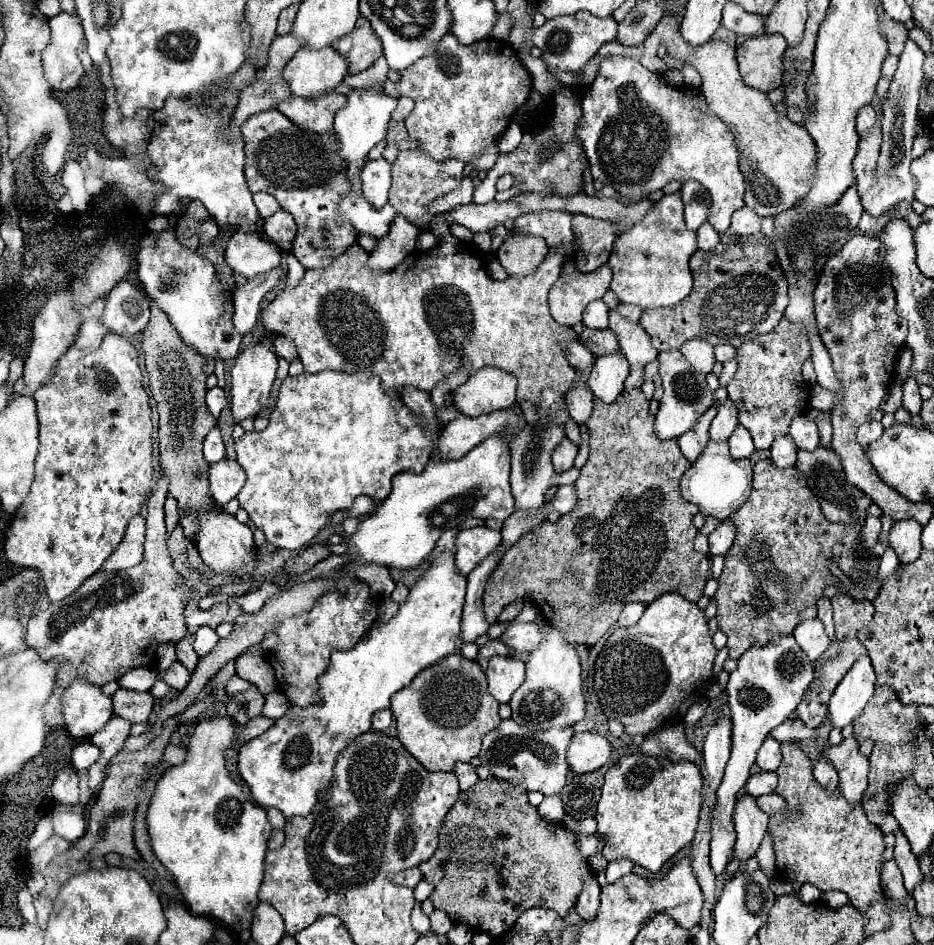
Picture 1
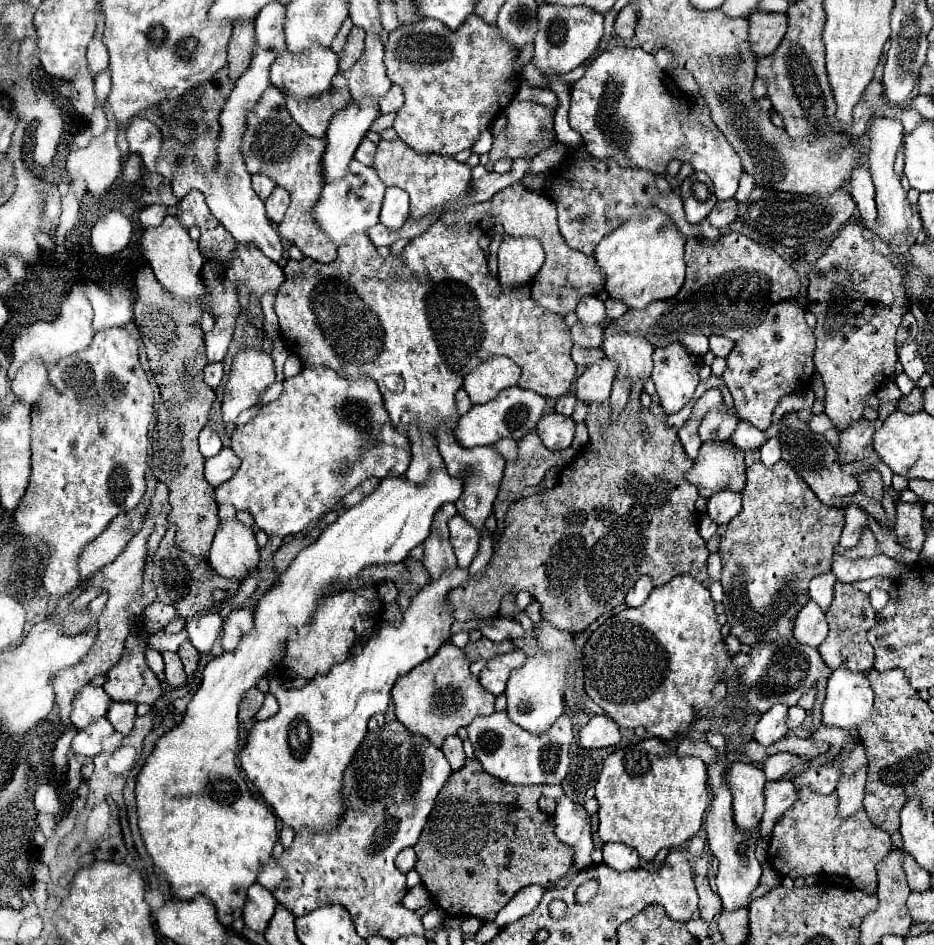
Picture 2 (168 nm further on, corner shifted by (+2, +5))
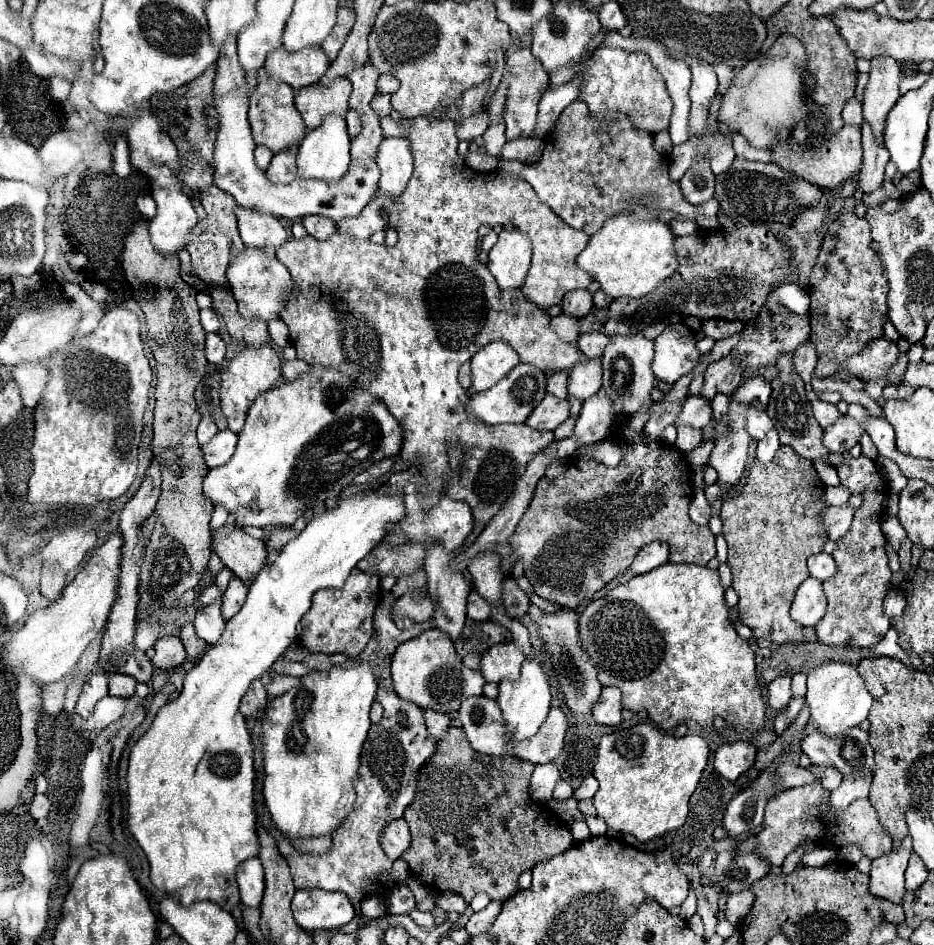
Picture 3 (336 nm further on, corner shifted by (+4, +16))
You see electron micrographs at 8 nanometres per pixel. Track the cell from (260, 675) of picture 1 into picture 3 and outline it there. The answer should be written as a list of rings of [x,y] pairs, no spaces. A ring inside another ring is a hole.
[[[231,578],[227,590],[223,592],[223,618],[231,620],[243,606],[247,596],[247,586],[239,578]]]

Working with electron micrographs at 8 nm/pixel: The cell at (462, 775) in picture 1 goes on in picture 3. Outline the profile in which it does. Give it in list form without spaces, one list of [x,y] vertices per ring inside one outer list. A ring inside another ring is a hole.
[[[423,708],[423,718],[425,718],[425,726],[427,726],[429,736],[435,738],[435,740],[439,740],[439,738],[443,736],[445,728],[451,726],[447,714],[435,712],[435,710],[431,710],[431,708]]]

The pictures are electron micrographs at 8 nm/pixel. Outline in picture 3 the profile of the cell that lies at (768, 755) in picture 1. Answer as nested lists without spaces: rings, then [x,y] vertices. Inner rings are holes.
[[[791,674],[777,676],[777,678],[767,686],[767,702],[769,702],[769,706],[773,706],[775,710],[781,710],[783,706],[787,706],[789,700],[791,700]]]

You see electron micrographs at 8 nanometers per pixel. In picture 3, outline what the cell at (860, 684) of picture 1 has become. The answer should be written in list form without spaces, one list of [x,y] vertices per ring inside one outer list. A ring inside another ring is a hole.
[[[823,662],[807,674],[807,706],[809,720],[817,726],[817,730],[825,736],[837,736],[853,726],[859,726],[871,708],[871,694],[867,692],[859,672],[851,664],[841,662]]]

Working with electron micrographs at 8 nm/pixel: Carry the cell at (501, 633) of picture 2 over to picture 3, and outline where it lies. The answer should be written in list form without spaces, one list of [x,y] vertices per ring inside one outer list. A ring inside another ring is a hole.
[[[471,590],[467,596],[467,616],[473,620],[489,620],[489,614],[491,604],[485,598],[481,598],[475,590]]]

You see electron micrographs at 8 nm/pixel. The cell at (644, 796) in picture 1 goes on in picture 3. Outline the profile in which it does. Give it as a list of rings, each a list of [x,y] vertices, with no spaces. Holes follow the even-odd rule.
[[[637,724],[627,730],[605,734],[599,742],[597,764],[593,768],[593,774],[599,780],[599,790],[593,796],[597,816],[601,816],[607,822],[609,830],[631,834],[639,842],[647,842],[657,836],[663,836],[665,832],[681,828],[689,814],[689,798],[699,784],[701,772],[707,764],[707,756],[709,748],[701,736],[687,734],[675,738],[669,732],[661,732],[653,724]]]

